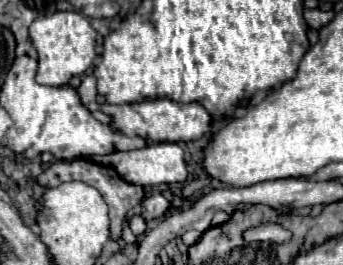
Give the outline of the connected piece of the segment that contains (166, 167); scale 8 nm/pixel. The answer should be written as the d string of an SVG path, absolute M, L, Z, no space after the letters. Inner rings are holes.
M154 143L142 149L127 152L114 152L110 156L96 156L92 158L98 164L112 164L116 172L130 184L138 186L156 186L156 184L172 184L172 182L184 182L188 176L186 170L185 152L178 143Z

